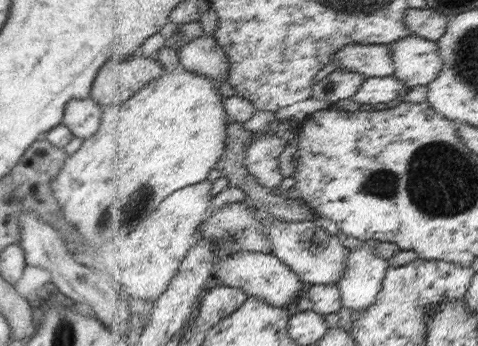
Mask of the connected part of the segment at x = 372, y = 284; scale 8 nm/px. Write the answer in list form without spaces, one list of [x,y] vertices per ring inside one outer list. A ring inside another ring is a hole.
[[[374,248],[350,249],[348,270],[338,282],[344,303],[355,314],[366,312],[377,304],[385,288],[390,262]]]

